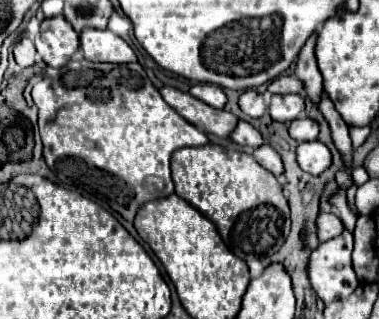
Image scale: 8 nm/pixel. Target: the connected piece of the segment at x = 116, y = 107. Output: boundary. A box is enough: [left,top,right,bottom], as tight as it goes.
[32,59,238,221]

